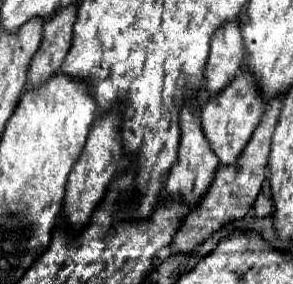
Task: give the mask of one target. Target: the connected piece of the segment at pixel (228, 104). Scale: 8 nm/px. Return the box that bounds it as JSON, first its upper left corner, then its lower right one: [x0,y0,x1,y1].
[201,71,265,165]

